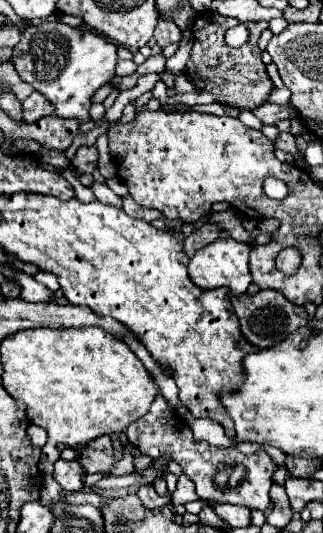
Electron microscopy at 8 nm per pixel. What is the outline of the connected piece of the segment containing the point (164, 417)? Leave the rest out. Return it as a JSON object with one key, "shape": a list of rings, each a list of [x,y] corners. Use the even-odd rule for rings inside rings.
{"shape":[[[162,396],[154,400],[148,414],[130,424],[126,434],[128,440],[134,442],[140,452],[148,454],[150,458],[168,454],[172,460],[176,460],[184,468],[184,474],[196,484],[196,492],[202,500],[216,504],[238,504],[260,512],[268,510],[268,490],[272,484],[272,474],[276,470],[272,458],[262,450],[254,454],[240,454],[234,448],[218,448],[208,442],[194,440],[190,428],[184,424],[184,418],[170,416],[170,408]]]}

